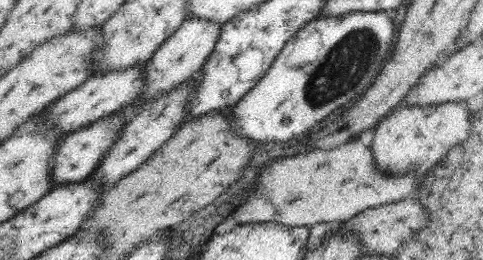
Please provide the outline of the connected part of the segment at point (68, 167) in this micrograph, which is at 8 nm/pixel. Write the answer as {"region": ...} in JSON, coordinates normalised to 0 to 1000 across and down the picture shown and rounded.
{"region":[[[228,442],[155,508],[139,512],[137,527],[122,542],[110,604],[110,704],[116,719],[186,685],[193,658],[205,646],[209,619],[255,515],[259,481],[261,469]]]}

